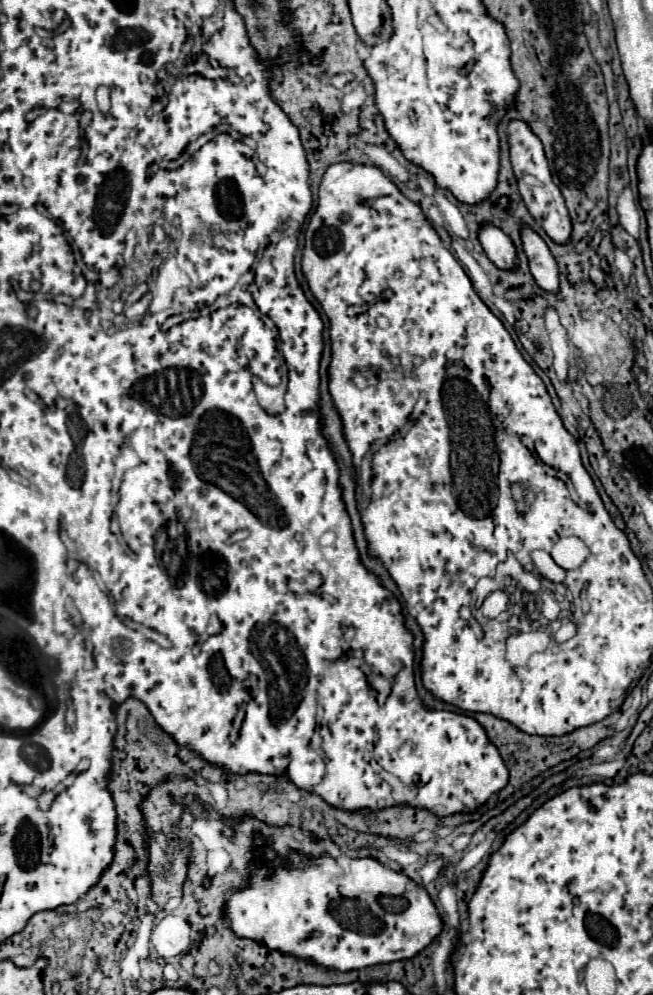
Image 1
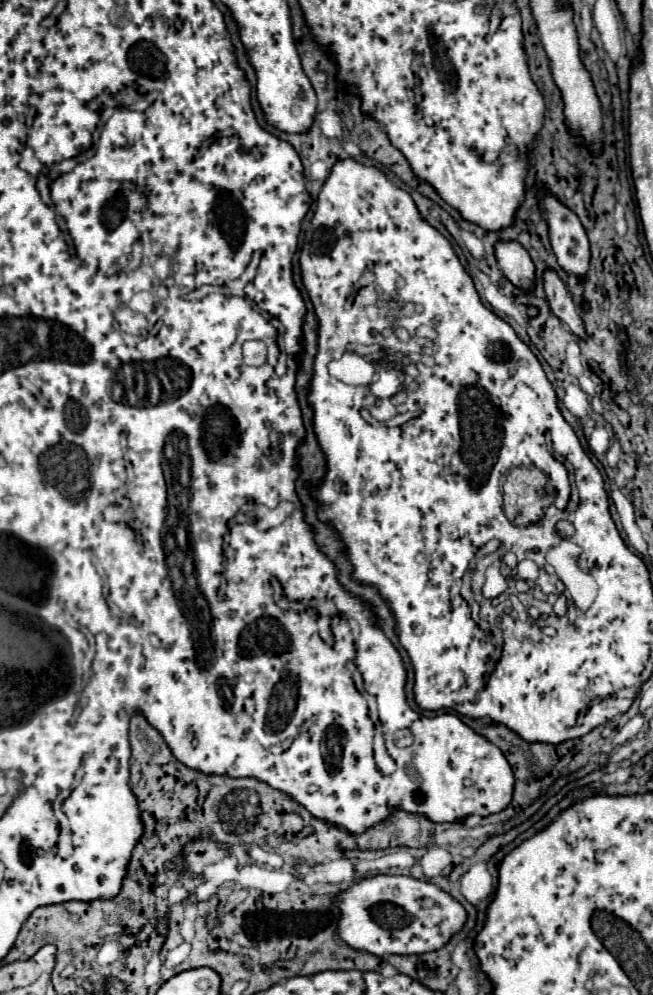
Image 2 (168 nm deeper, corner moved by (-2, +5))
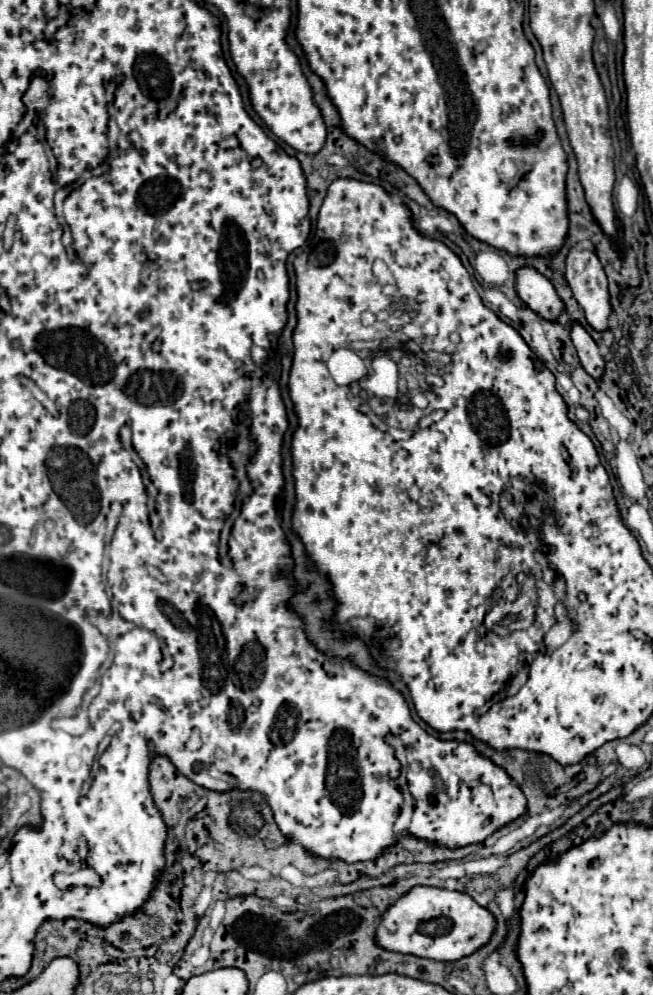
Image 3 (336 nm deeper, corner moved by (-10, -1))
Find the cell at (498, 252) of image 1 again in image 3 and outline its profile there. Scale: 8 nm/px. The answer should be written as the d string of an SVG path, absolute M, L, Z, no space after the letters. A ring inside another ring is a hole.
M532 266L516 270L518 298L546 320L556 320L564 312L564 304L558 298L552 282Z

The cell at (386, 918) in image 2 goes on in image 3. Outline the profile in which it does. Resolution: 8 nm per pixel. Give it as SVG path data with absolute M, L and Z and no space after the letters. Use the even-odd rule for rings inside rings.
M414 886L382 912L382 920L376 924L374 938L380 948L390 952L452 962L484 946L494 928L494 916L478 906L468 894L432 886Z

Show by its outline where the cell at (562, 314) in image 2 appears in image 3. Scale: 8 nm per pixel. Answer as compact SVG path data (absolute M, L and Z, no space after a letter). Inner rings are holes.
M580 322L572 324L570 338L572 338L574 346L576 346L576 352L580 356L580 362L584 366L584 370L590 376L600 378L602 372L604 372L604 358L602 358L602 354L598 350L598 344L592 340L592 336L586 332L586 328Z

